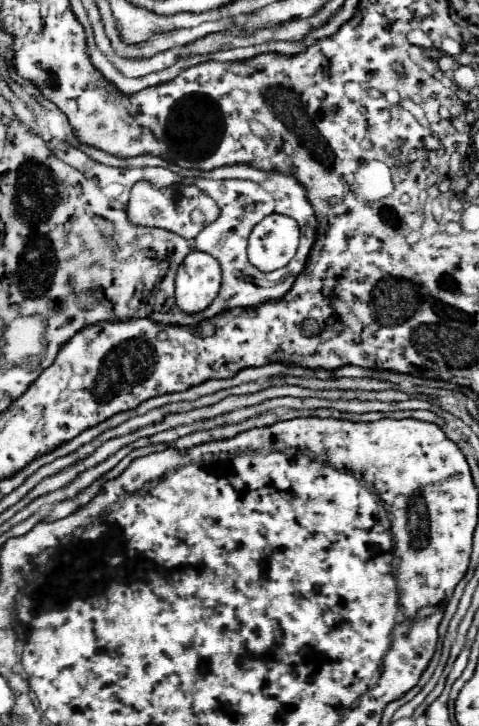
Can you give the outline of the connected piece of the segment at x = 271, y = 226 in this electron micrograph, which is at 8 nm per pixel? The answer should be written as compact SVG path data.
M270 213L250 233L248 258L260 271L284 267L298 249L300 229L292 217Z

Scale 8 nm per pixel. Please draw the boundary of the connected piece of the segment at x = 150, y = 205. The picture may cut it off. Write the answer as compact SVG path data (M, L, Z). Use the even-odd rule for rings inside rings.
M138 181L130 191L130 203L128 203L128 219L134 225L154 225L160 229L168 229L172 233L178 233L186 239L196 237L206 225L216 221L220 215L218 205L198 187L174 183L170 187L164 187L164 191L156 189L150 181Z

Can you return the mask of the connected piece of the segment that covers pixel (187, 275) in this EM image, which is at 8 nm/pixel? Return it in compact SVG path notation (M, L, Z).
M202 251L186 255L176 273L176 305L186 313L206 309L220 289L220 267Z

